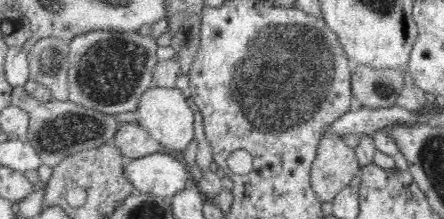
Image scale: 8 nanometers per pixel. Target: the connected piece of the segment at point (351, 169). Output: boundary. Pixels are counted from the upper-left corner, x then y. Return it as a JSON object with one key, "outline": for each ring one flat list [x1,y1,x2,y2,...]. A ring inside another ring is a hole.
{"outline":[[327,135,318,142,317,156,312,162,310,183,322,202,332,202,353,178,360,175,355,150,339,138]]}

